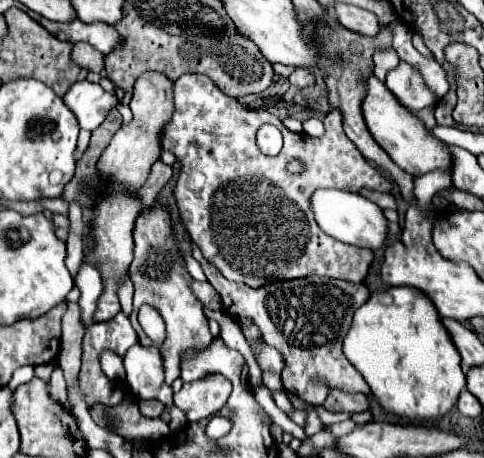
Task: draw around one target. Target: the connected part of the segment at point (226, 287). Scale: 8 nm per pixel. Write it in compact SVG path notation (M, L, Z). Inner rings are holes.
M190 242L190 246L208 282L220 294L226 314L252 320L260 328L262 338L284 354L286 366L282 370L282 382L290 394L296 394L310 404L320 404L328 396L330 388L334 386L346 392L370 394L368 384L342 352L342 340L350 328L354 312L370 296L364 284L306 276L298 280L280 280L260 288L250 288L246 284L236 284L226 280L202 256L200 248L194 242Z

